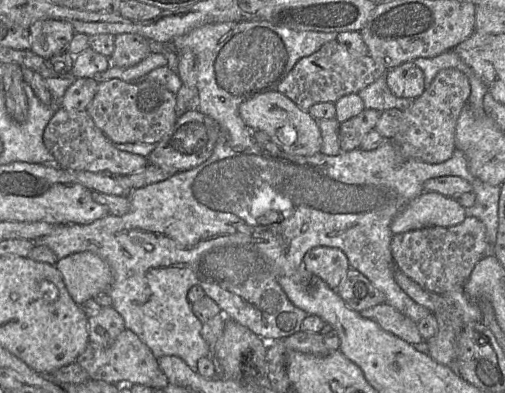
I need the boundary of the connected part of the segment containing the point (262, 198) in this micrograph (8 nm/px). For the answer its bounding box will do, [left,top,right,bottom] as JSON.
[34,20,476,371]

